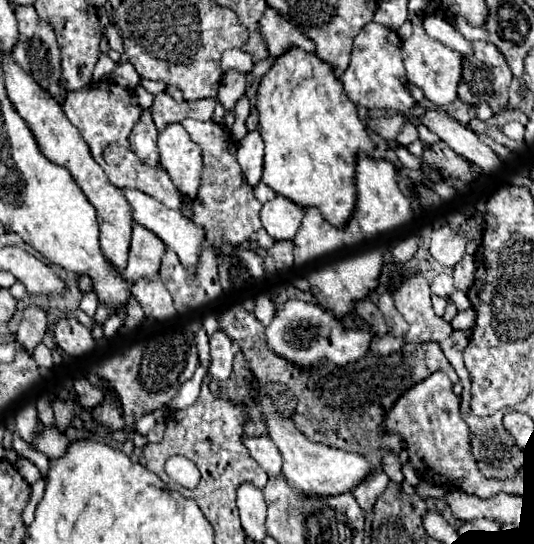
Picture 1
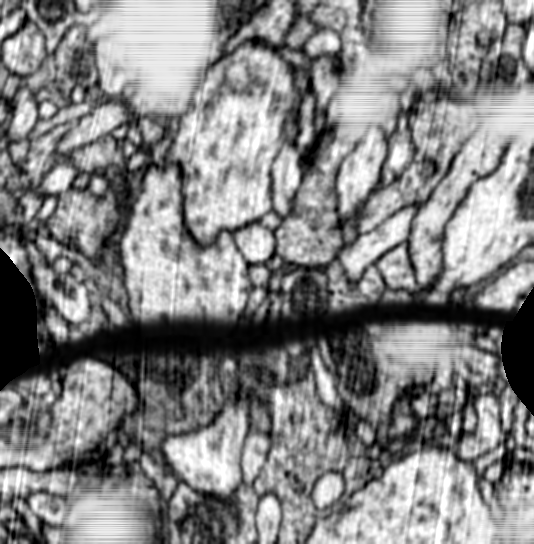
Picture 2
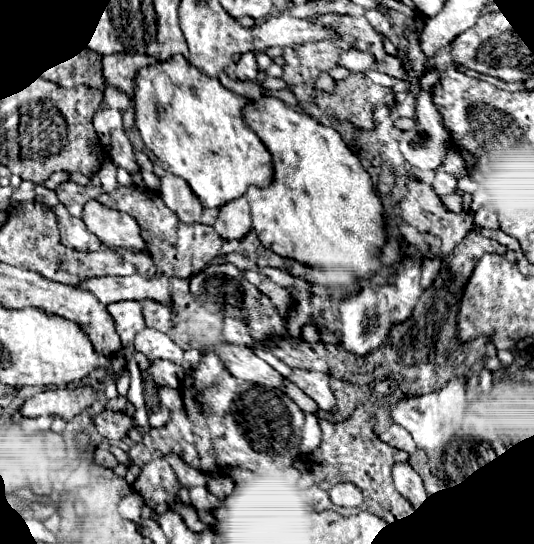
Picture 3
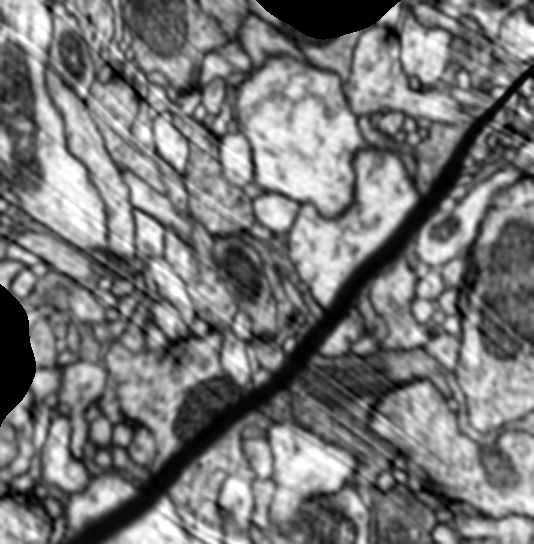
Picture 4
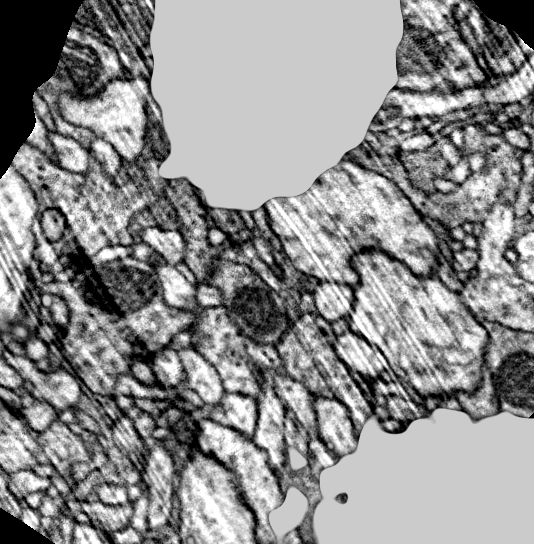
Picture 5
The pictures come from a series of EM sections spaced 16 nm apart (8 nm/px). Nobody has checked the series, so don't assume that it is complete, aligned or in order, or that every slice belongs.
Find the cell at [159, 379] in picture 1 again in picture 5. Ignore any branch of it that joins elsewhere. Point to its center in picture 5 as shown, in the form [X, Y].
[116, 314]

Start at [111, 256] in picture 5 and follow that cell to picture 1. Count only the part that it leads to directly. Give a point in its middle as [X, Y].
[188, 392]

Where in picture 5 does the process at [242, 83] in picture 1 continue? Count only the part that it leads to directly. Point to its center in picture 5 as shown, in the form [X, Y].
[402, 411]

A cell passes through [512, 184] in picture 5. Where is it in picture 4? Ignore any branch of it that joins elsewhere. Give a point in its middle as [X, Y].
[446, 143]

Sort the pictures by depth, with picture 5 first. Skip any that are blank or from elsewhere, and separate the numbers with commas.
5, 4, 3, 2, 1

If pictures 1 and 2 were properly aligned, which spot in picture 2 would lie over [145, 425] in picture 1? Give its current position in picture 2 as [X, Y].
[366, 436]

